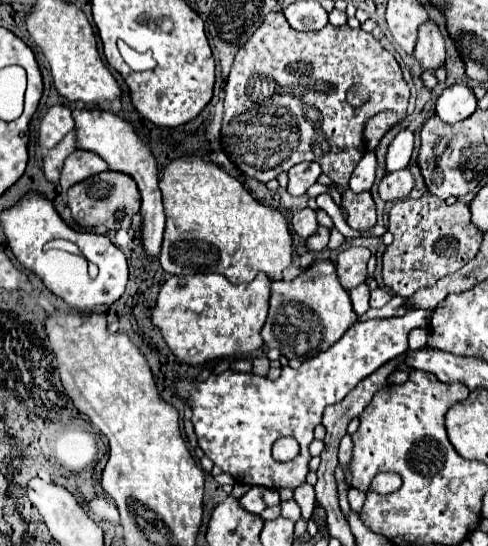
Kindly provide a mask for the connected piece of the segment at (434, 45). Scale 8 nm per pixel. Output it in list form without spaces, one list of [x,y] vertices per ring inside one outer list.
[[[427,21],[419,27],[419,39],[413,57],[425,71],[435,71],[445,65],[445,43],[435,23]]]

